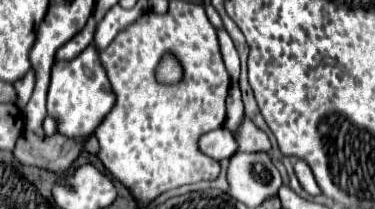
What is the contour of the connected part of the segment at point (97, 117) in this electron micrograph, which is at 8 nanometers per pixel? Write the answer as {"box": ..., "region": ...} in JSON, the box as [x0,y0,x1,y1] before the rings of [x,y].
{"box":[46,46,114,136],"region":[[[88,46],[80,56],[74,60],[56,60],[52,66],[50,86],[48,86],[48,100],[46,110],[48,116],[56,120],[56,128],[60,134],[68,136],[88,136],[94,128],[102,122],[104,114],[114,106],[114,92],[110,88],[108,76],[98,60],[98,50]]]}

